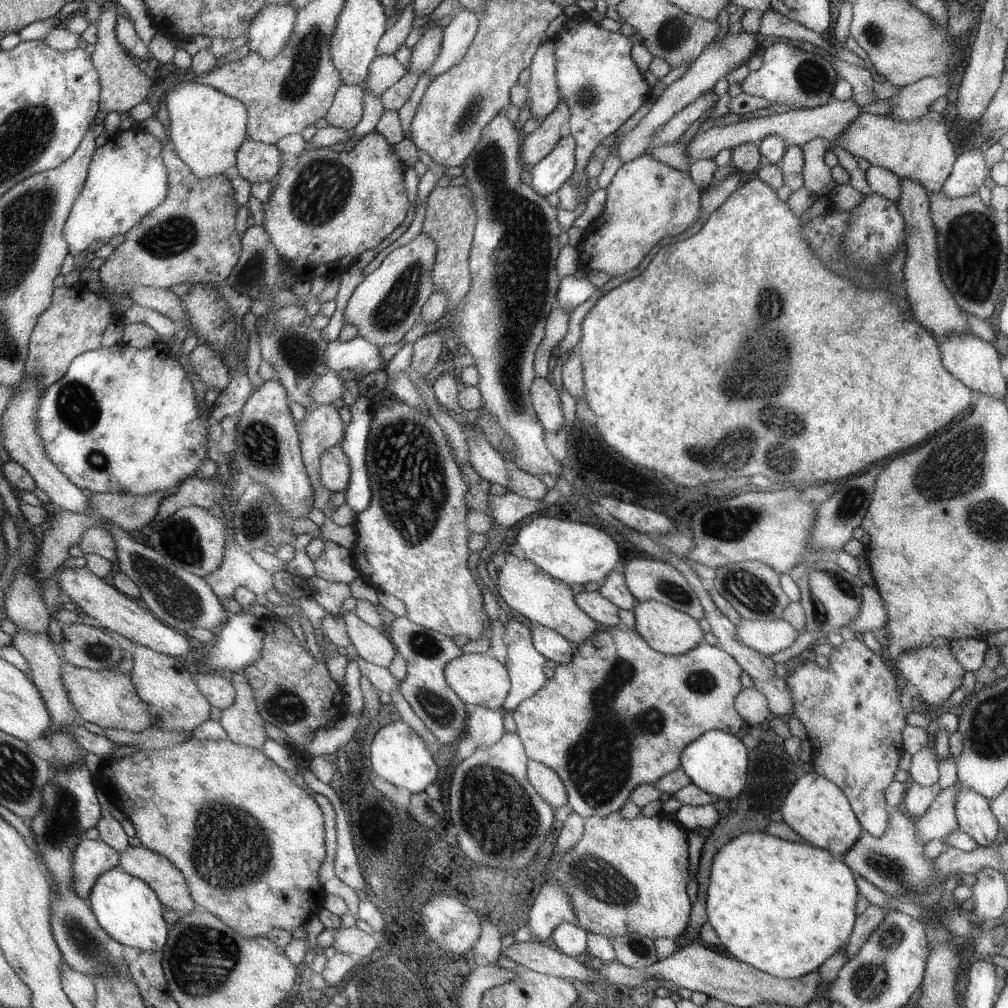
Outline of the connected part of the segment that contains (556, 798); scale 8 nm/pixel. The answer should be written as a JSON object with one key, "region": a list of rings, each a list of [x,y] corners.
{"region":[[[529,759],[528,776],[534,788],[537,788],[537,791],[551,805],[554,805],[554,808],[560,808],[560,806],[568,804],[569,794],[565,783],[561,779],[561,776],[558,776],[558,773],[554,772],[553,768]]]}

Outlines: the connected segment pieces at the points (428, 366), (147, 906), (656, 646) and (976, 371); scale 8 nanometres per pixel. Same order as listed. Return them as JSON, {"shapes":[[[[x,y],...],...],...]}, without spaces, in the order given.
{"shapes":[[[[437,331],[426,333],[413,344],[411,374],[426,376],[438,360],[442,350],[442,338]]],[[[116,866],[100,876],[90,900],[102,926],[122,944],[141,951],[158,952],[168,942],[170,924],[164,915],[166,906],[146,881],[132,876],[122,866]]],[[[657,600],[637,601],[633,611],[635,629],[640,633],[640,636],[645,637],[645,640],[656,652],[665,655],[681,655],[700,644],[702,628],[694,617],[685,612]]],[[[972,332],[962,334],[962,336],[948,336],[945,339],[943,336],[937,336],[937,340],[940,342],[941,356],[945,368],[955,377],[958,377],[958,380],[979,393],[997,397],[998,400],[1005,400],[1006,380],[1000,372],[1000,356],[990,342],[978,338]]]]}

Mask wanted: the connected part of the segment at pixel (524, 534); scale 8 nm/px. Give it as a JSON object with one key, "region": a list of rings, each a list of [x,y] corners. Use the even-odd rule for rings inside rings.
{"region":[[[538,514],[520,528],[516,542],[524,550],[527,560],[568,585],[602,581],[620,560],[618,544],[606,532],[588,526],[588,523],[538,518]]]}

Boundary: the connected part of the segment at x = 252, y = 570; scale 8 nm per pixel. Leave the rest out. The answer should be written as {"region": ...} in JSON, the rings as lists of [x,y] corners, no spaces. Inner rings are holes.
{"region":[[[230,526],[230,544],[226,544],[226,560],[222,561],[222,566],[218,567],[210,575],[206,575],[206,582],[211,586],[211,590],[218,596],[222,608],[226,610],[227,619],[233,613],[227,610],[224,604],[226,600],[233,598],[234,591],[240,586],[250,588],[258,598],[264,598],[268,590],[272,590],[274,584],[273,574],[262,568],[249,552],[244,552],[234,540],[234,531]]]}

